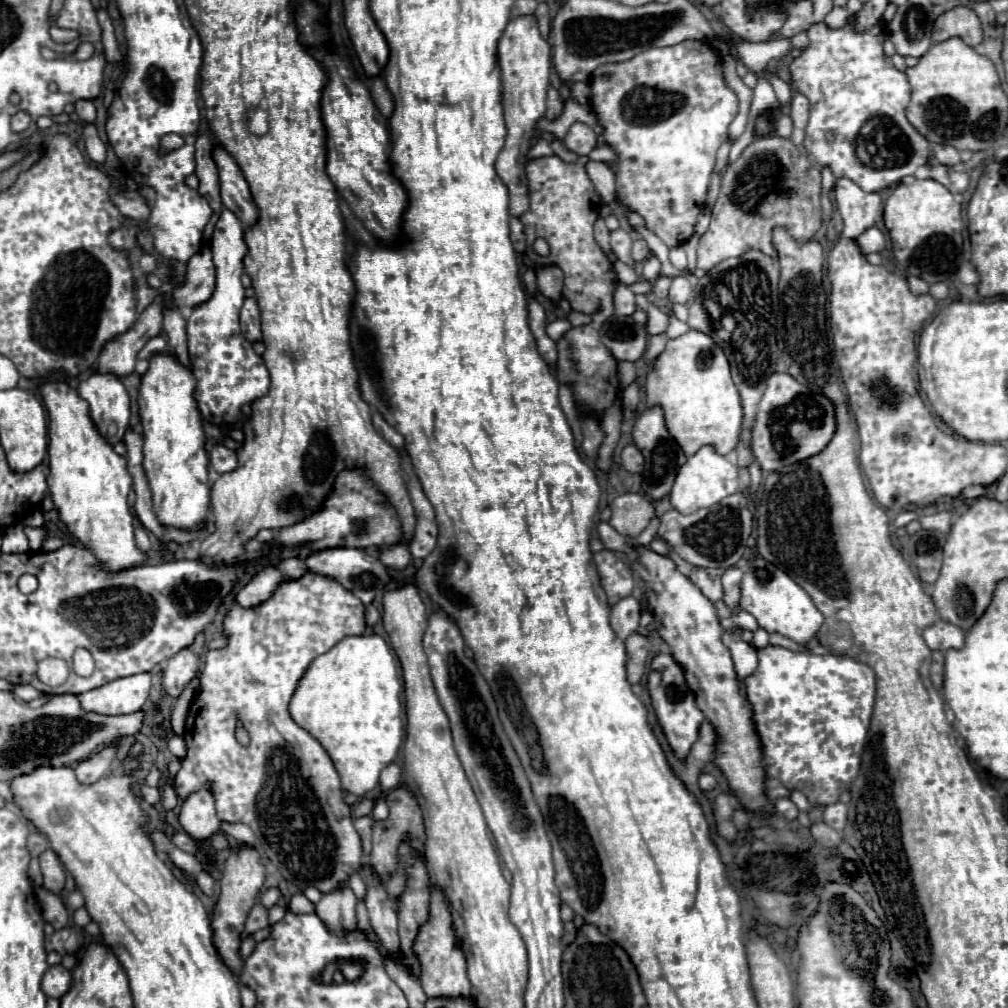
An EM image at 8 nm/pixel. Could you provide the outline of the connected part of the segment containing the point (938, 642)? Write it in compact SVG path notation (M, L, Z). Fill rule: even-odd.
M939 619L939 621L935 621L931 627L927 627L927 629L923 631L923 639L925 639L925 643L927 643L931 649L947 651L947 649L951 649L951 647L955 647L955 649L963 647L965 633L963 633L957 625Z

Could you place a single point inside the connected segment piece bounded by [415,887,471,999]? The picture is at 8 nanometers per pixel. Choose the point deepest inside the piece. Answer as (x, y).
(443, 974)

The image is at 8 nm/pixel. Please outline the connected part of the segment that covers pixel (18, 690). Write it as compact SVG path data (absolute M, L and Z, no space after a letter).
M15 685L15 697L19 697L21 701L33 701L33 699L41 699L43 693L31 685Z

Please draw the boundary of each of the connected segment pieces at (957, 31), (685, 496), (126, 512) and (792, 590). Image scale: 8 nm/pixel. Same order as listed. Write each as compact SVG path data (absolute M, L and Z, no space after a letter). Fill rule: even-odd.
M955 7L935 19L935 27L931 35L933 43L945 41L949 37L961 37L969 47L977 47L983 41L981 21L973 9Z
M707 445L707 447L701 447L693 457L689 457L687 463L679 469L669 499L671 499L671 505L679 513L689 515L697 509L717 505L721 499L725 499L737 491L739 491L739 469L737 469L737 465L731 463L727 457L719 455L715 451L715 447Z
M45 383L41 385L41 395L49 413L49 467L51 475L47 479L49 493L59 511L59 519L65 523L67 531L75 535L97 559L97 567L107 573L121 573L125 569L133 569L145 565L149 559L147 551L141 551L135 543L135 527L133 515L127 503L127 495L131 491L131 475L127 471L125 457L117 455L111 445L97 433L97 427L91 423L87 403L71 389L67 383Z
M757 557L749 563L741 581L739 603L757 619L759 627L763 627L769 633L785 635L797 643L809 643L809 639L813 639L819 627L823 625L821 611L815 607L813 599L803 591L803 587L799 587L785 571L777 569L763 557Z

